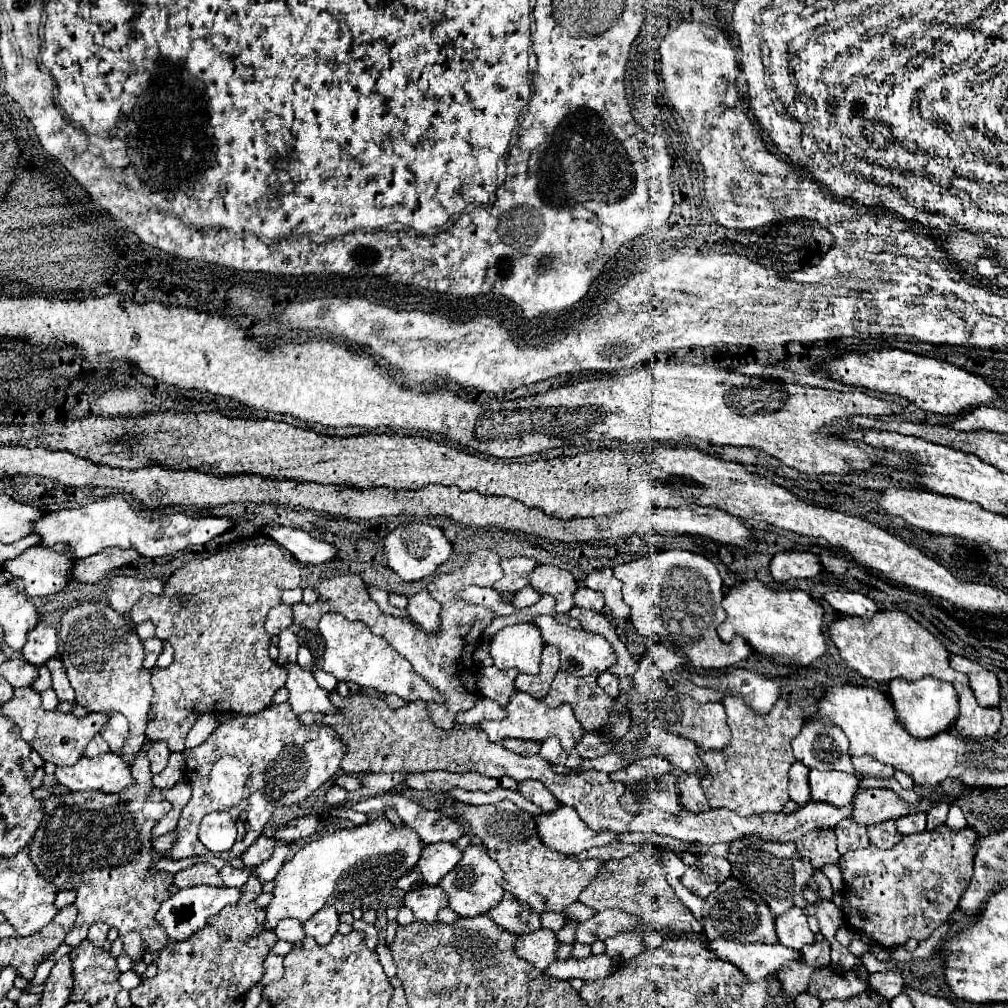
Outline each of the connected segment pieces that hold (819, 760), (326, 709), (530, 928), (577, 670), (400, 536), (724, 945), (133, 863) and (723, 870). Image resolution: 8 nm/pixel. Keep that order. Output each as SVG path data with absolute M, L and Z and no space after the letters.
M810 718L792 740L792 750L796 760L808 768L854 772L846 750L846 736L828 718Z
M286 664L288 680L286 688L290 692L290 706L296 714L318 712L318 714L334 714L334 706L328 698L328 690L320 688L310 670L304 670L300 664Z
M504 894L502 902L488 912L488 918L512 934L528 934L540 928L540 916L512 894Z
M534 616L532 624L536 624L540 628L542 638L544 638L546 644L558 646L558 650L560 650L560 662L562 662L560 670L562 672L568 672L572 676L586 676L592 670L604 672L606 668L610 668L616 662L610 644L602 636L598 636L598 634L590 634L586 630L574 630L570 626L562 626L552 616Z
M408 524L390 530L384 540L384 548L386 548L388 566L406 582L416 582L430 576L432 572L436 572L438 566L442 566L452 556L452 546L444 538L442 530L432 528L428 524Z
M708 942L708 946L722 958L746 974L746 978L759 982L762 978L776 976L786 962L802 964L802 952L790 950L782 944L736 944L736 942Z
M146 752L134 758L130 770L134 784L118 794L98 794L92 790L48 796L42 802L44 818L28 850L38 874L52 882L58 892L76 892L74 906L78 916L72 930L66 934L66 944L78 946L94 922L106 922L116 930L118 926L114 926L114 922L142 922L130 938L120 934L124 954L138 964L146 952L160 952L168 944L166 930L158 926L154 916L158 906L172 896L168 888L174 884L174 876L168 872L152 872L152 864L168 856L152 848L152 828L156 820L152 810L142 810L156 808L156 794L160 792L152 784Z
M700 854L698 862L686 870L682 876L682 884L696 896L706 898L712 890L718 888L724 880L732 876L730 862L720 856L712 854Z

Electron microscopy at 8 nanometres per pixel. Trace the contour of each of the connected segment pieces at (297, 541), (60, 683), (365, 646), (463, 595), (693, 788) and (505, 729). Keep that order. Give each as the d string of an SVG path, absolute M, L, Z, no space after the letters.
M268 526L264 534L274 538L282 548L286 548L296 560L304 564L324 564L338 558L338 548L330 542L316 540L308 532L288 526Z
M52 658L50 662L46 662L50 674L52 674L52 688L56 690L56 696L60 702L70 702L72 706L76 704L74 702L74 690L68 682L68 676L66 676L66 670L62 666L62 662L58 658Z
M324 614L318 622L318 632L326 638L326 652L322 658L322 668L338 680L350 680L364 688L372 688L384 694L396 694L406 702L444 702L444 696L432 688L422 676L414 672L410 662L400 656L384 638L370 632L362 622L350 622L342 614Z
M468 586L466 590L458 592L456 598L460 600L466 600L466 602L472 602L472 604L478 604L478 606L484 606L488 610L492 610L496 616L510 616L510 614L516 614L518 608L514 608L512 602L506 602L502 594L494 592L492 588L480 588L480 586Z
M674 768L670 770L678 782L680 782L680 798L682 798L682 806L686 810L692 810L692 812L706 812L710 806L708 806L708 800L704 796L704 790L700 786L700 780L690 776L690 774L684 774L682 770Z
M514 692L508 706L504 706L506 718L500 722L480 722L480 730L488 736L490 742L502 742L504 738L520 738L520 740L536 740L542 742L548 736L556 736L562 744L562 748L574 748L580 738L584 736L582 726L578 726L574 714L570 712L570 706L560 706L560 708L548 708L542 700L532 698L530 694L524 692Z

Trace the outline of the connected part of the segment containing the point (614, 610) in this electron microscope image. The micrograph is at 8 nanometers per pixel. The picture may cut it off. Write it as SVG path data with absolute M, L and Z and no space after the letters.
M610 568L590 572L590 574L586 576L586 582L584 582L584 584L604 596L606 606L610 608L610 614L612 614L612 616L616 616L616 618L620 618L620 620L630 620L630 608L624 604L622 592L620 592L622 582L612 576L612 570L610 570Z

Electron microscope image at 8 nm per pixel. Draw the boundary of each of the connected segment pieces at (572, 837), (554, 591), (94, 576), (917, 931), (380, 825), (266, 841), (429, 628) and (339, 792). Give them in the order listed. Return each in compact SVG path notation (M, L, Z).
M560 806L554 812L534 816L542 842L562 854L580 854L592 846L606 846L618 840L616 832L592 830L580 820L574 808Z
M552 564L536 566L536 570L528 576L530 586L540 594L550 594L556 598L556 612L568 614L568 610L574 606L574 592L578 588L574 576L568 570L560 570Z
M106 548L98 554L92 554L88 558L80 558L72 564L68 576L76 582L98 582L108 576L108 572L122 568L124 564L130 564L136 560L138 554L134 550L122 550L122 548Z
M942 824L932 832L906 836L898 846L894 846L894 850L880 850L870 844L864 850L854 850L850 854L844 854L838 860L838 866L846 882L846 902L842 906L846 922L854 930L870 934L872 940L884 948L906 944L908 938L916 940L930 938L930 934L952 916L960 896L964 894L972 878L974 838L976 832L972 828L962 828L954 832Z
M374 820L364 826L324 834L282 864L274 880L274 898L264 908L266 920L258 924L258 930L274 930L274 926L286 916L306 922L324 906L334 906L338 914L370 906L396 886L396 880L406 868L414 868L420 850L422 840L414 830L408 826L394 828L388 820Z
M262 836L262 838L258 838L258 840L242 854L242 862L244 862L246 866L254 866L254 868L256 868L256 866L260 866L262 862L270 860L274 848L276 848L276 842L274 842L272 838L268 838L268 836Z
M422 590L418 592L416 596L412 596L408 600L408 614L412 616L412 620L416 620L424 630L426 634L430 636L438 636L438 630L440 630L440 602L436 602L428 590Z
M334 784L334 786L330 786L330 788L328 788L328 792L324 794L324 802L326 802L326 804L330 804L330 806L332 806L332 804L342 804L342 802L346 800L346 796L348 796L348 794L346 794L346 790Z

